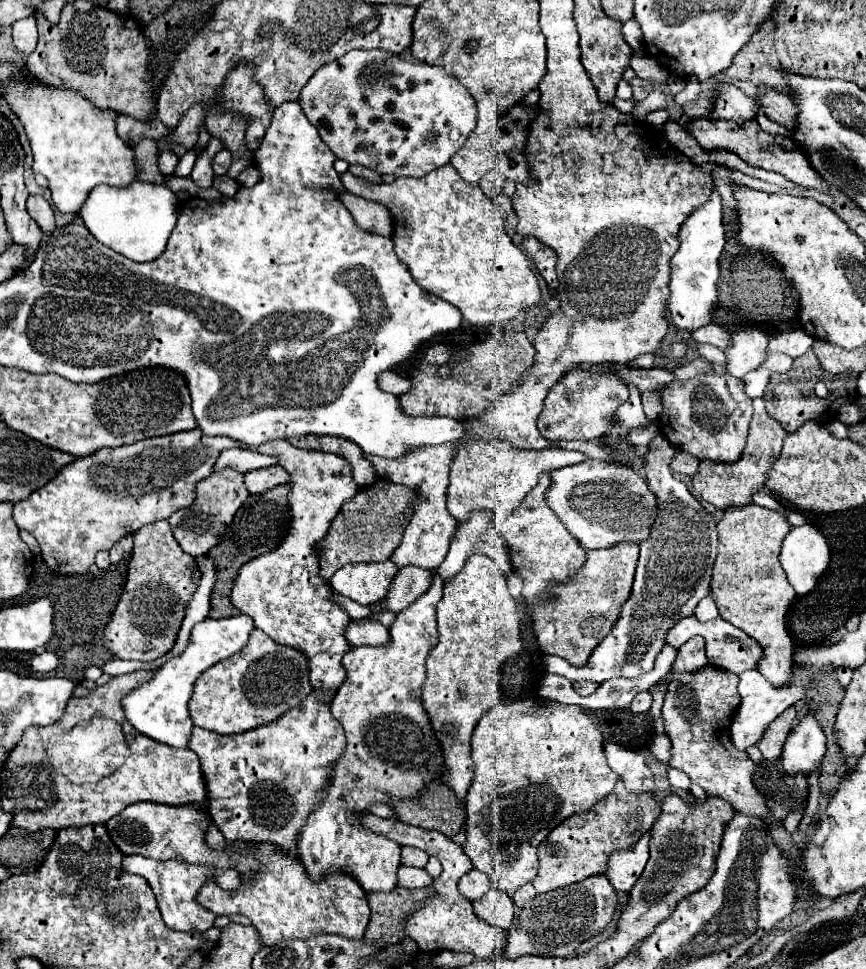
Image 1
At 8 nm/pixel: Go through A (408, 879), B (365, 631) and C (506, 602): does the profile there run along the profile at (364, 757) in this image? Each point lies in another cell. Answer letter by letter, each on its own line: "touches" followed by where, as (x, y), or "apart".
A: touches (396, 876)
B: touches (376, 646)
C: touches (425, 679)

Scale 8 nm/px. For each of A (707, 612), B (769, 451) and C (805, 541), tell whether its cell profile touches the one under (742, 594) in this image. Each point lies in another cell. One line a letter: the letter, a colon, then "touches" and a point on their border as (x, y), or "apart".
A: touches (715, 603)
B: touches (736, 507)
C: touches (782, 566)

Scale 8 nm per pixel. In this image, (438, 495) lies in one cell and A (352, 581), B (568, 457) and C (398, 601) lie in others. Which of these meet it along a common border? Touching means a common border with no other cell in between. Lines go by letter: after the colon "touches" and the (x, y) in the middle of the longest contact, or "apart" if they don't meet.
A: touches (395, 563)
B: touches (447, 487)
C: touches (416, 565)

